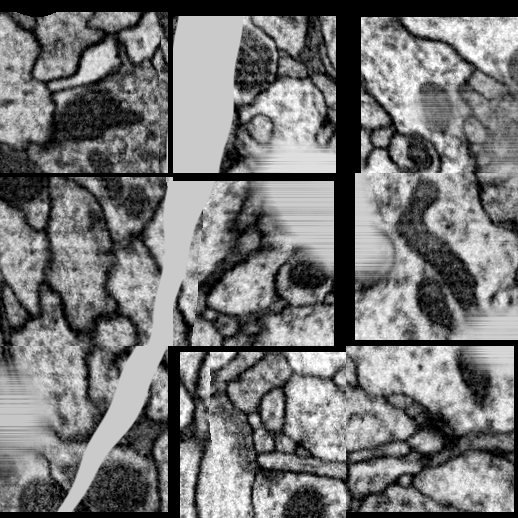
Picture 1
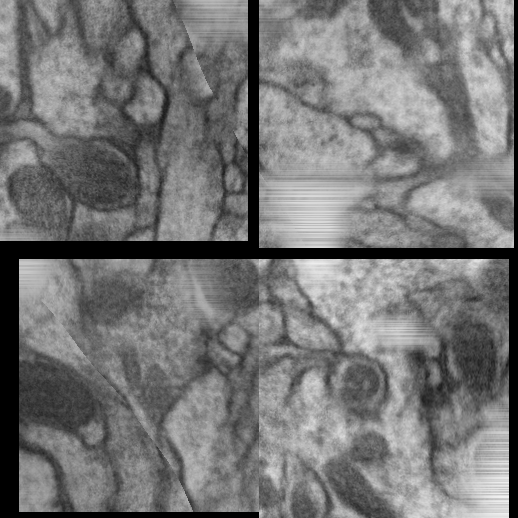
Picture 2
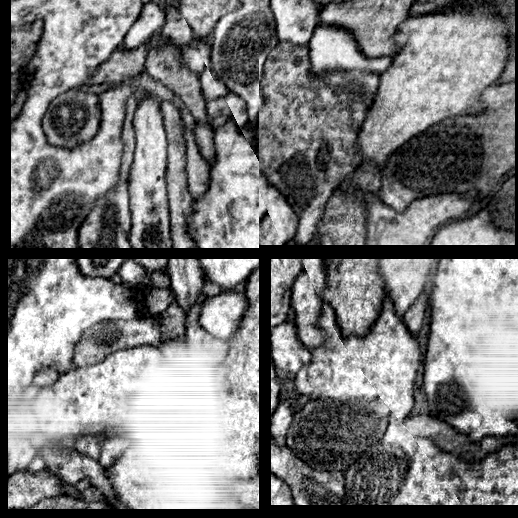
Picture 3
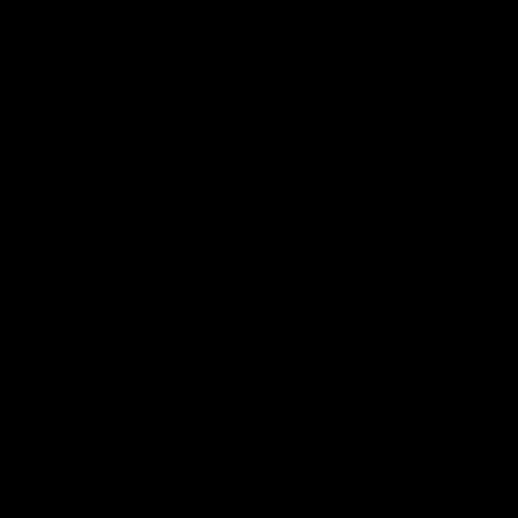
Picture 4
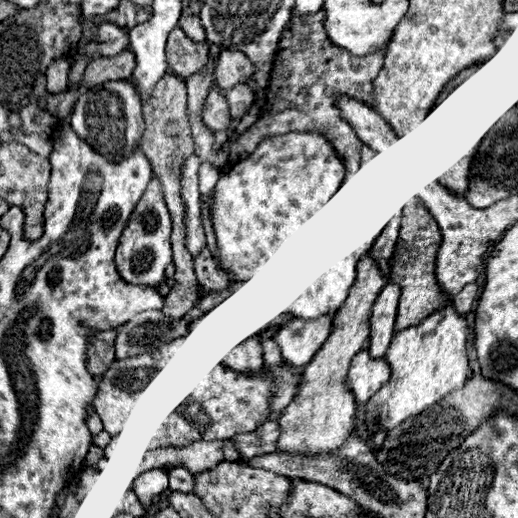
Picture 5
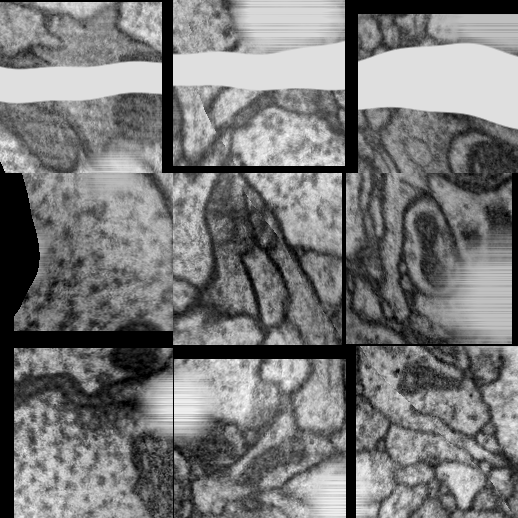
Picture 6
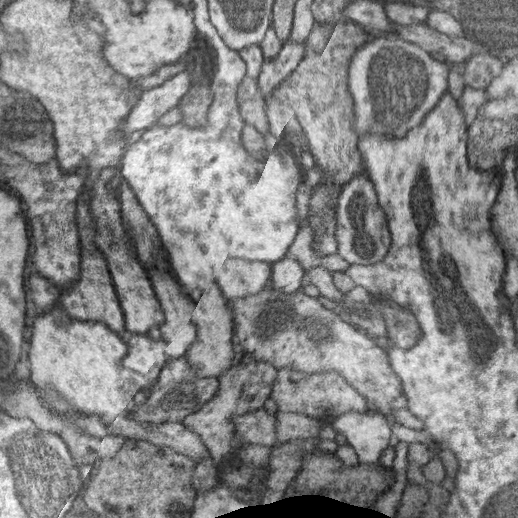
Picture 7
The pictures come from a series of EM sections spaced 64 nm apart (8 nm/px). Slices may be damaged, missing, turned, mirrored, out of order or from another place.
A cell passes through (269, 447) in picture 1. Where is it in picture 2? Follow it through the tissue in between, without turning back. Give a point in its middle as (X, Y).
(233, 176)

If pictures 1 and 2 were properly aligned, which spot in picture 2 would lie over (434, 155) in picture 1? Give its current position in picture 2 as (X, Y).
(381, 376)

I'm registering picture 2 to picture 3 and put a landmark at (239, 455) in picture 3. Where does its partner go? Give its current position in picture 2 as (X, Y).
(181, 215)

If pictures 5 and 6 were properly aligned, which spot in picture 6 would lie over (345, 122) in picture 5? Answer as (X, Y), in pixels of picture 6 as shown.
(249, 101)

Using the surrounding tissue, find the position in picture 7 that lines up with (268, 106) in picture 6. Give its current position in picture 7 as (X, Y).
(165, 128)

